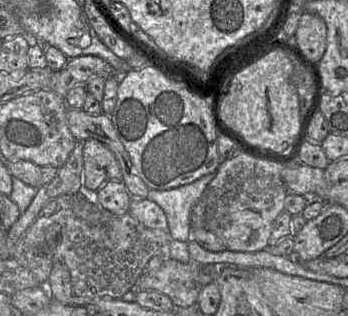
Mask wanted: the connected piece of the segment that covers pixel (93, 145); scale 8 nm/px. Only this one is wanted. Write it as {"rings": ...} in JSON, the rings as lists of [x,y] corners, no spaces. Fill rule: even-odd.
{"rings":[[[96,139],[84,141],[83,186],[97,192],[107,181],[122,180],[122,171],[115,155]]]}

